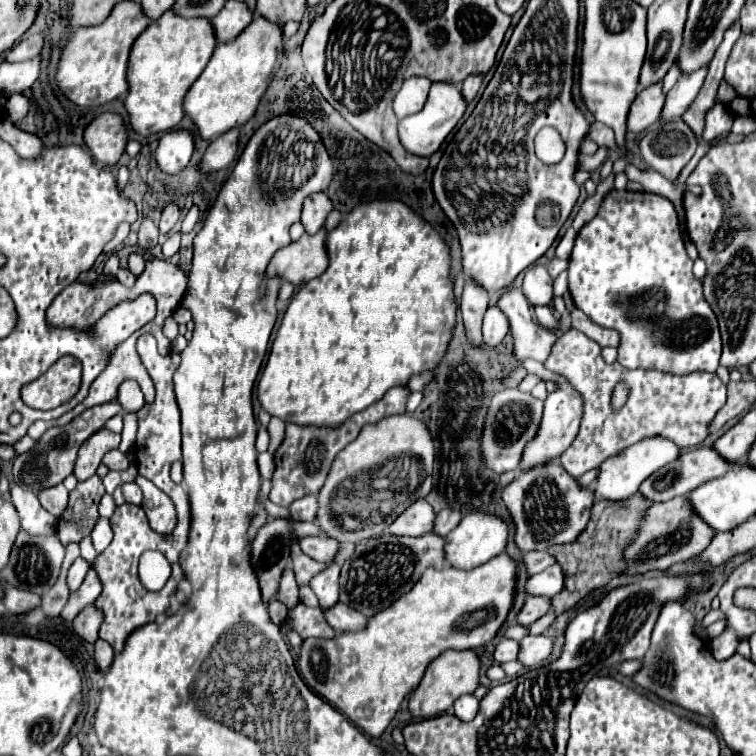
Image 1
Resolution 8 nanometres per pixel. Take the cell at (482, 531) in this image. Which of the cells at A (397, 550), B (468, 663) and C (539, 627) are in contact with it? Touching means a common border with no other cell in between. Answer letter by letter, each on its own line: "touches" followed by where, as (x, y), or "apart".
A: touches (445, 550)
B: apart
C: apart

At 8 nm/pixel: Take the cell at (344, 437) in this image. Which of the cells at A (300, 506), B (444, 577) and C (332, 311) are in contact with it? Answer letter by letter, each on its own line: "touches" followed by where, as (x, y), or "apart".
A: touches (301, 498)
B: apart
C: touches (350, 416)

